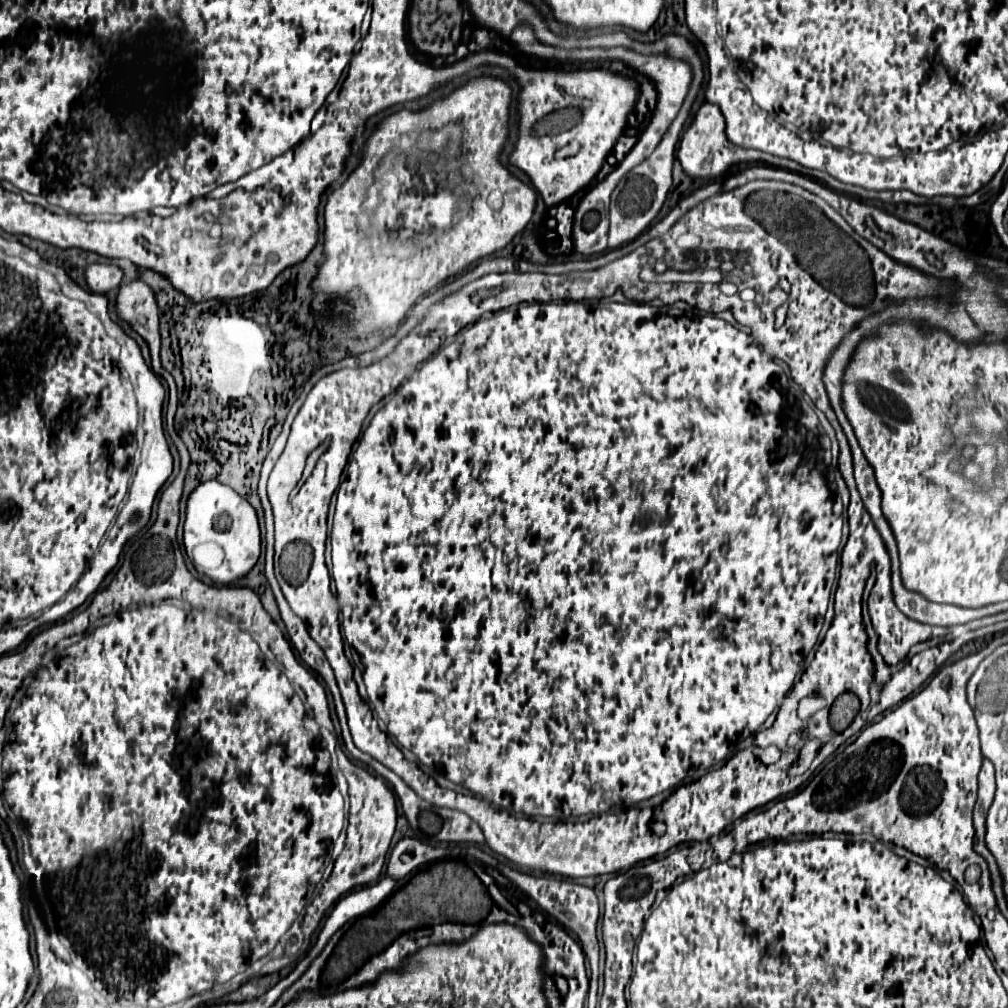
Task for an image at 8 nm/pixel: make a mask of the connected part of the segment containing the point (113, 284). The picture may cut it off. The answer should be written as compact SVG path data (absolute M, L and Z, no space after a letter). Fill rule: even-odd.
M91 264L87 266L87 284L93 292L97 294L105 294L109 290L119 288L121 280L123 280L123 270L115 264Z

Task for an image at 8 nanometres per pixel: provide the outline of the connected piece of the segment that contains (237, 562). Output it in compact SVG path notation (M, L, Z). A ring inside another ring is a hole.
M209 480L203 482L201 486L197 486L187 502L187 518L185 518L183 545L185 551L191 556L191 550L197 544L203 542L217 542L223 552L225 552L225 560L221 564L221 568L201 568L203 575L211 578L213 582L219 584L233 584L235 580L247 576L253 566L259 560L261 554L261 532L259 532L259 520L257 520L257 512L253 510L253 506L239 496L235 490L231 490L229 486L217 482L217 480Z

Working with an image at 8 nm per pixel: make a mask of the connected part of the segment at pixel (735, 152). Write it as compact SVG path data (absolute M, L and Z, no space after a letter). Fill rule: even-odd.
M703 104L699 112L695 114L693 124L689 130L683 134L681 144L679 144L679 160L683 164L683 170L689 178L703 180L703 182L713 182L713 178L723 178L731 168L741 166L741 164L763 164L769 162L769 154L757 152L757 150L747 150L741 146L731 144L725 138L725 118L721 110L715 104Z

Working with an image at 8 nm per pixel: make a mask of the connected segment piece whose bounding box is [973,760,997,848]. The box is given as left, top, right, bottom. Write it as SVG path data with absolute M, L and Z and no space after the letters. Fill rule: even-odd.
M989 760L983 762L983 768L979 772L979 798L973 812L973 824L975 824L975 848L983 848L985 844L985 814L989 812L989 806L993 802L995 794L995 770Z

